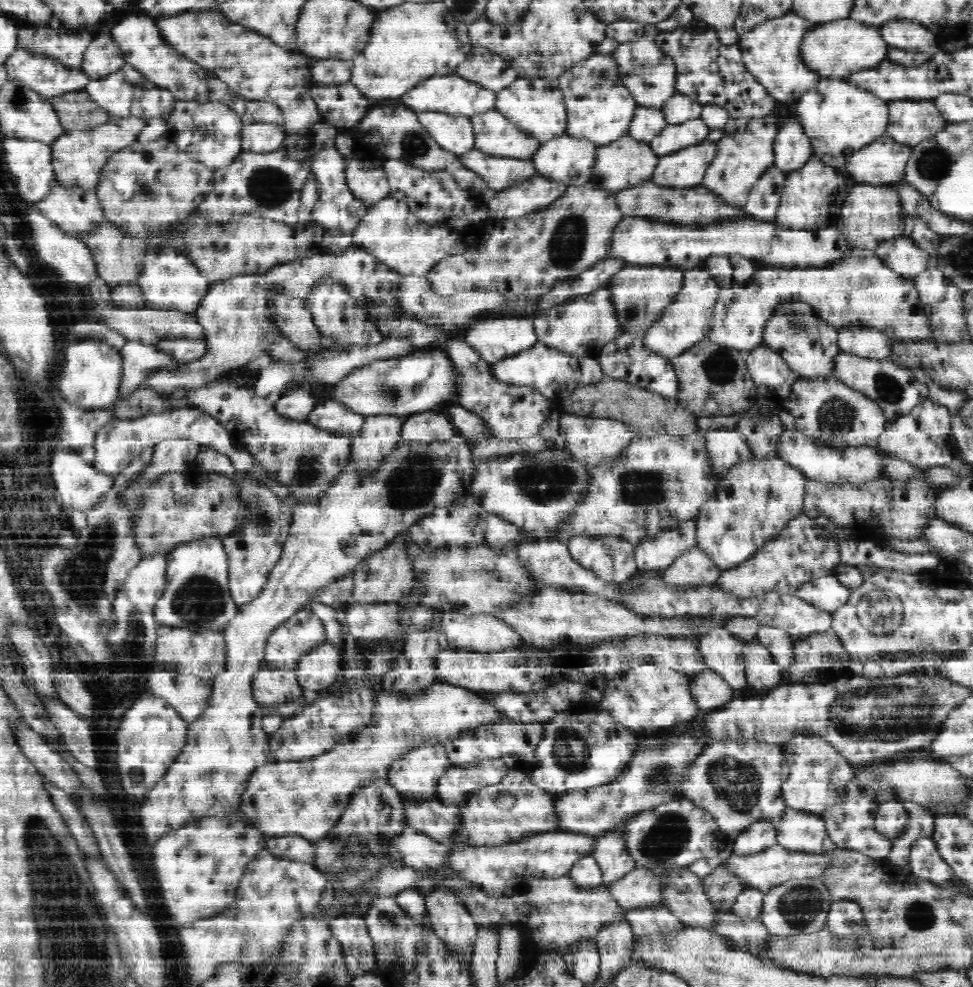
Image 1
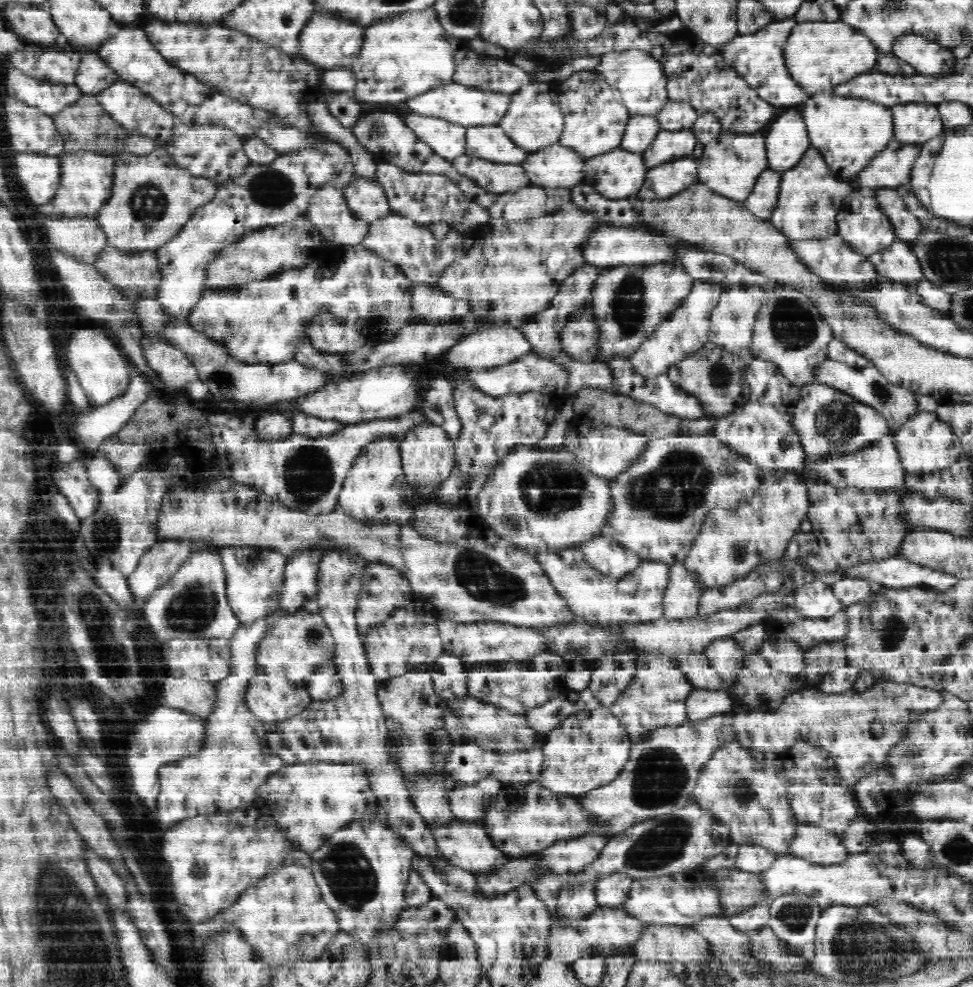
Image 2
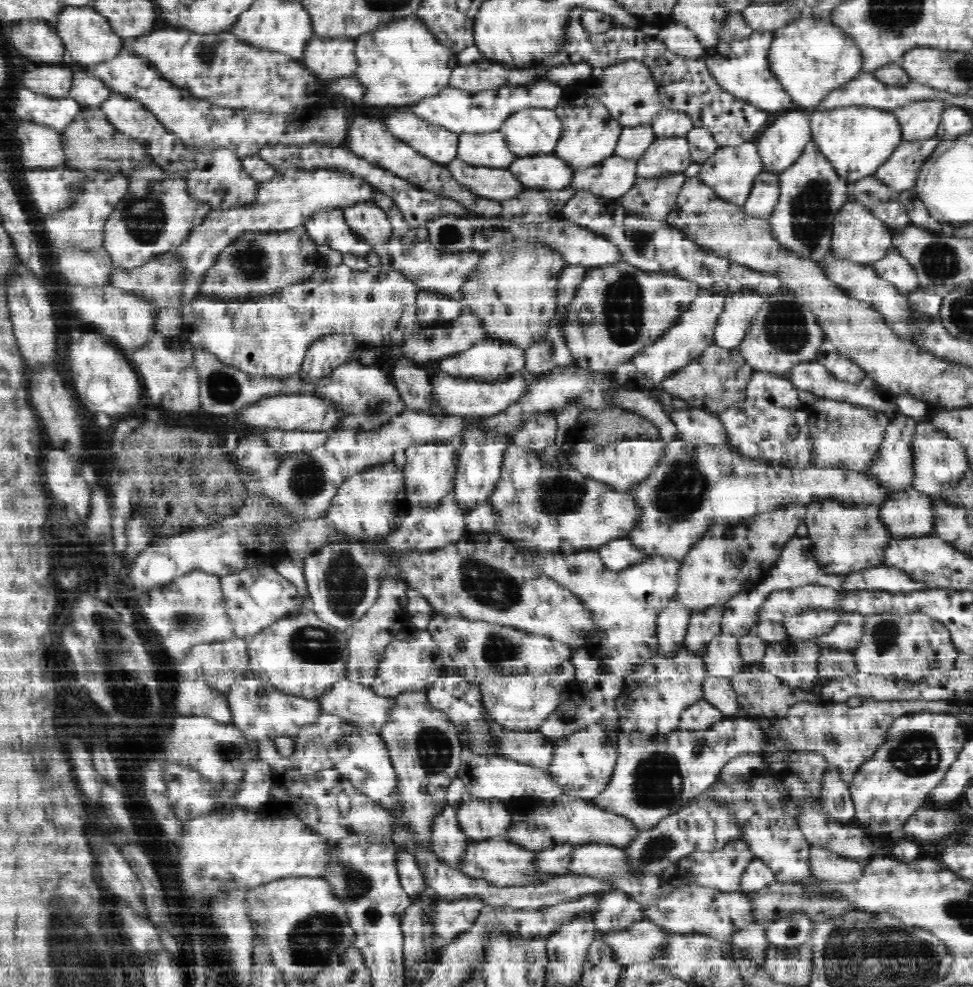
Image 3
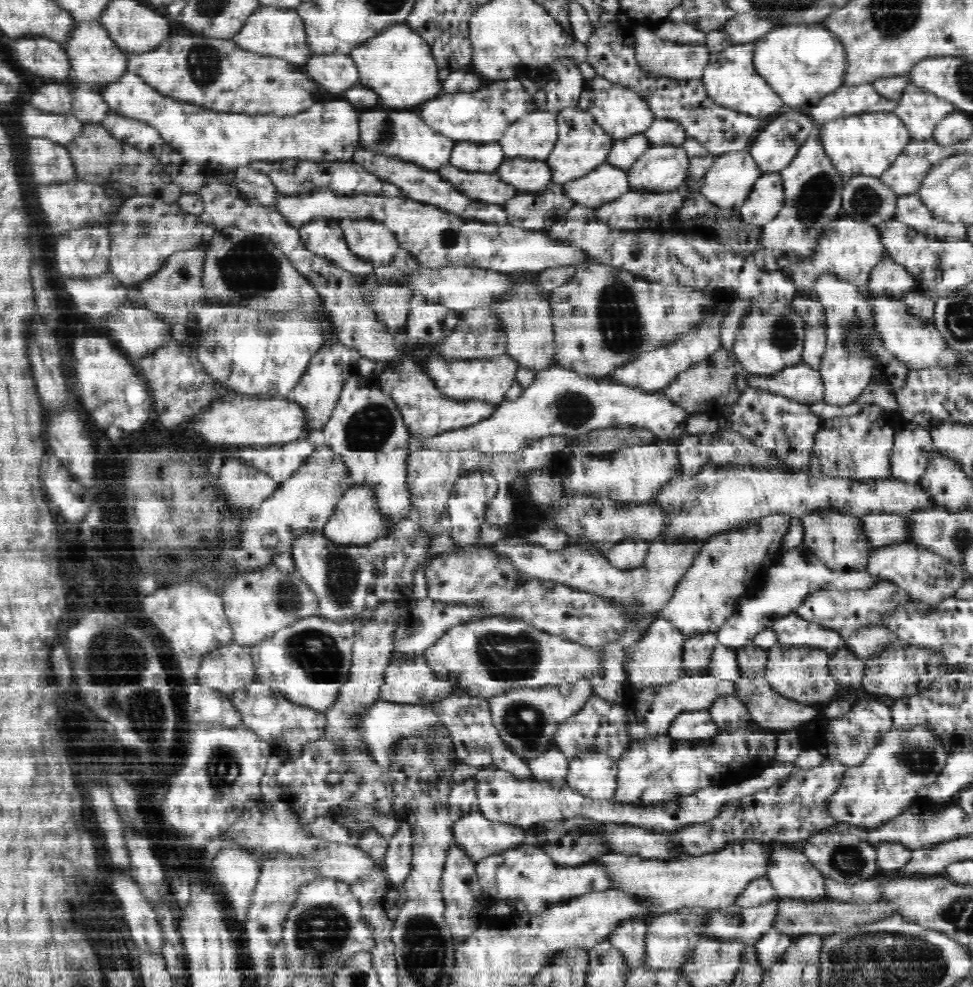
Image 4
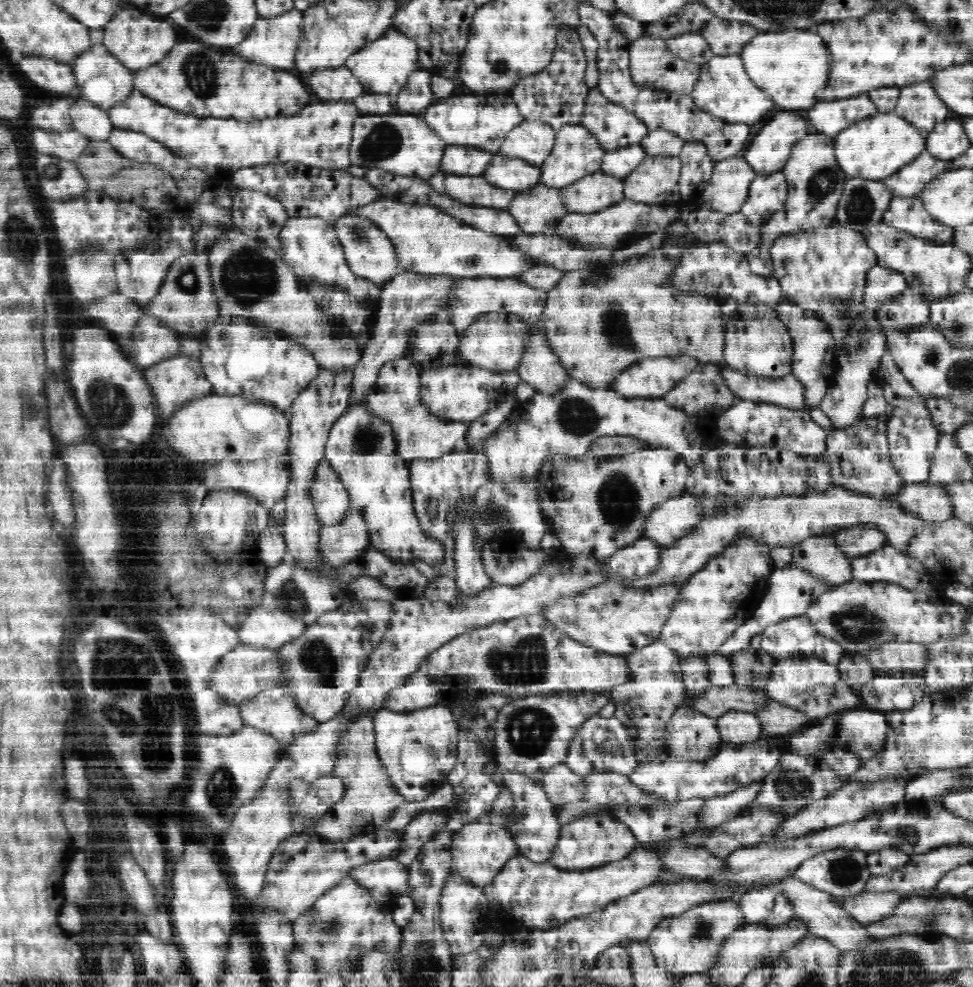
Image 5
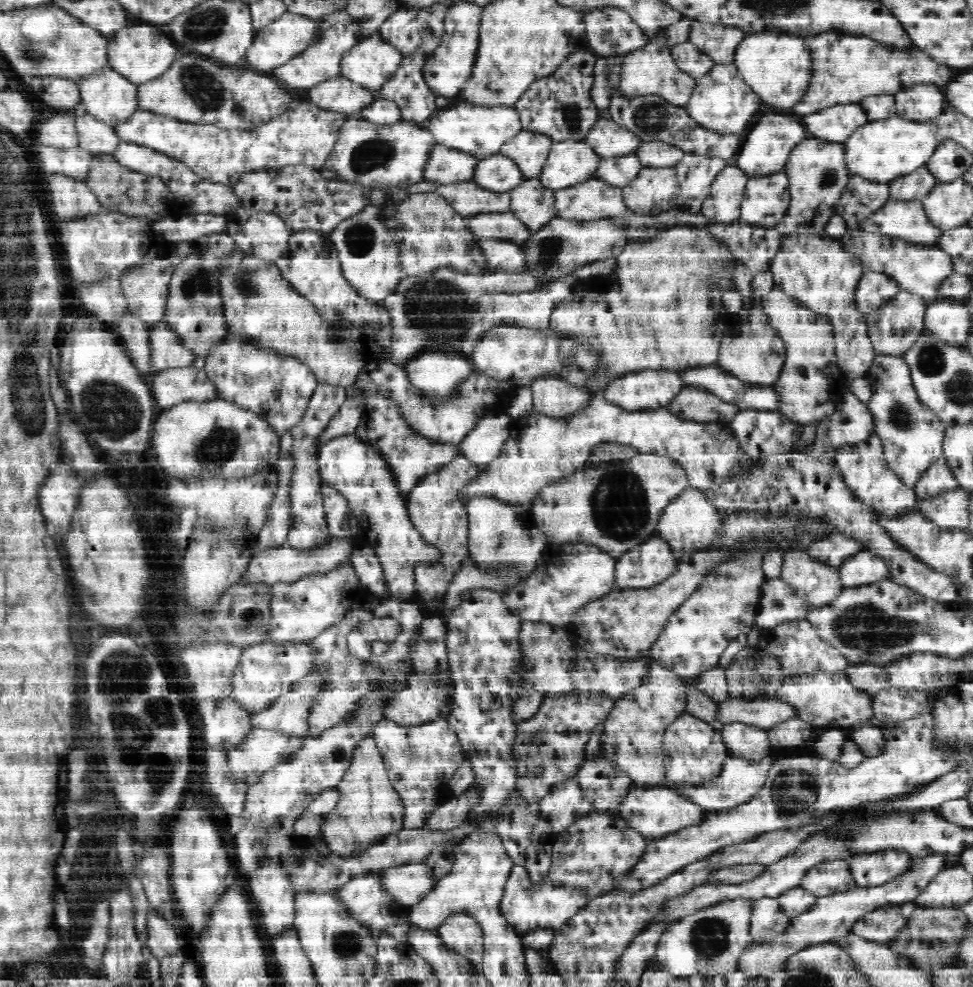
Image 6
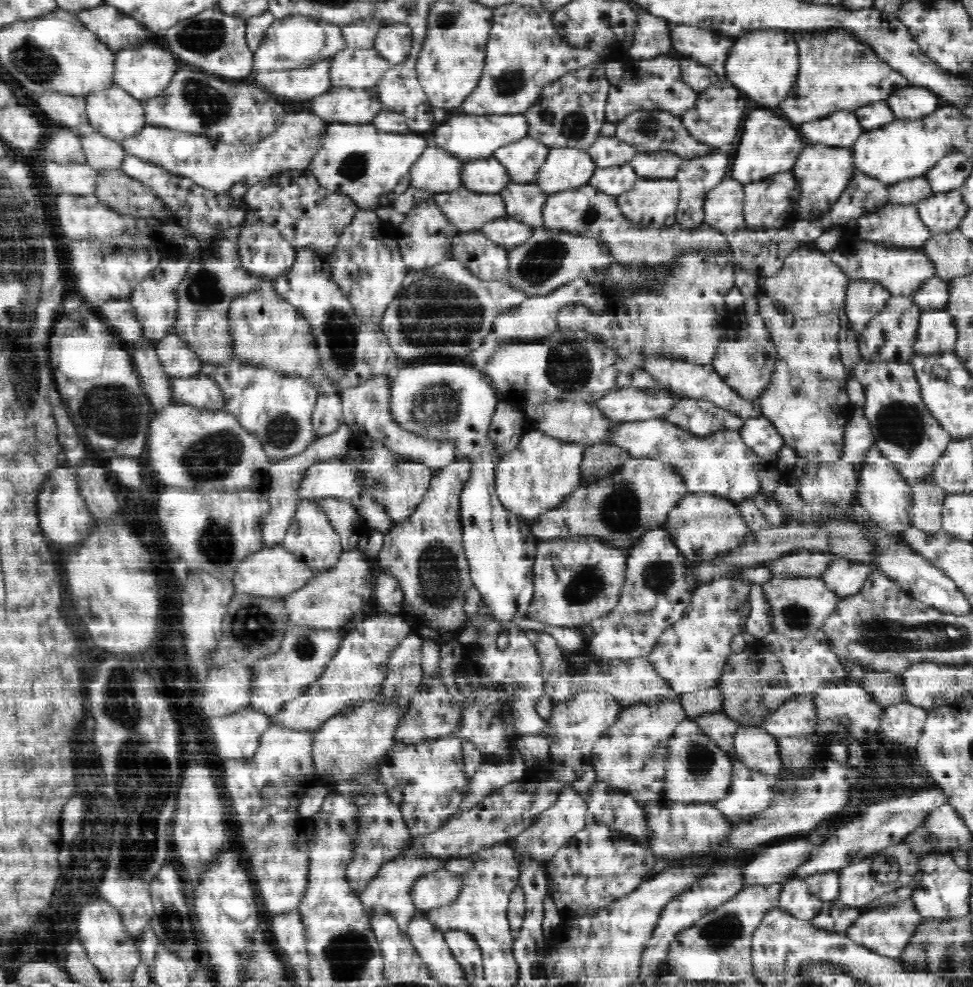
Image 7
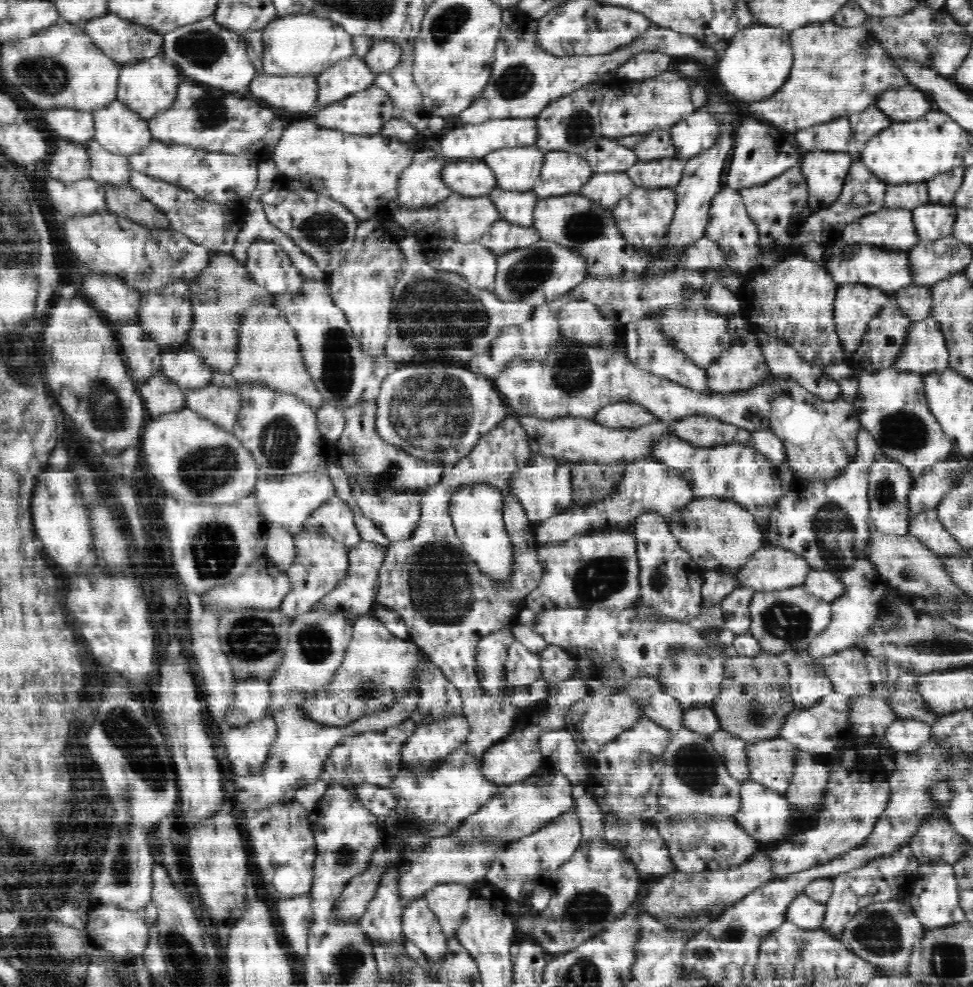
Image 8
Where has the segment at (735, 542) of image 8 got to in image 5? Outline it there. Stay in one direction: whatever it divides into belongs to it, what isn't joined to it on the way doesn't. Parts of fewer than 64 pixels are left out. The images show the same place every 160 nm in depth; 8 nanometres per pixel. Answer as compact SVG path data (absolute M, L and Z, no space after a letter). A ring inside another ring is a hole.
M684 492L666 499L647 515L643 522L643 538L668 546L690 534L702 519L694 496Z

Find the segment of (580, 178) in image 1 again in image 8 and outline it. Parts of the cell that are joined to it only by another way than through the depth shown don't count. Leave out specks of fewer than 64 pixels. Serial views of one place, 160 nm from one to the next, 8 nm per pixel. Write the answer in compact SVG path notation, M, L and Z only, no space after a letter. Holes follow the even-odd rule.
M448 159L448 166L442 170L442 179L450 190L466 197L487 195L497 187L493 170L482 160Z

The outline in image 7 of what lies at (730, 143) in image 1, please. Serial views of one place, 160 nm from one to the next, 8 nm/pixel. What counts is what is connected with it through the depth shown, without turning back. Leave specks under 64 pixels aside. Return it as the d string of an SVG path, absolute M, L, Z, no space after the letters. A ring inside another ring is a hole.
M727 175L708 192L705 202L705 218L704 222L722 234L730 234L736 230L744 230L747 228L743 215L744 208L744 184L734 179L732 175Z

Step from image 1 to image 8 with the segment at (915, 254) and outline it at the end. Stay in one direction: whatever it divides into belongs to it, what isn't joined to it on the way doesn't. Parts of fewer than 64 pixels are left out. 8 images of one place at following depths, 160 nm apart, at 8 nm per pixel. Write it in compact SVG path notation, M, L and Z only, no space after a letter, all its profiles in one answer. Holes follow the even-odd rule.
M839 285L837 298L834 301L834 323L837 324L838 335L841 336L842 344L846 352L849 352L847 362L852 357L864 338L870 324L876 315L882 311L882 307L889 301L890 295L878 287L870 285Z

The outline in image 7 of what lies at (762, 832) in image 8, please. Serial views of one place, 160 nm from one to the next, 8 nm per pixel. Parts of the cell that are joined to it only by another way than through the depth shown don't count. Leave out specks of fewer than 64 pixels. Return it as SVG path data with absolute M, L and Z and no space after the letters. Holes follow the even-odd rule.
M739 759L733 762L732 770L728 794L711 805L734 824L738 820L752 820L754 814L772 804L776 798L776 776L752 770Z

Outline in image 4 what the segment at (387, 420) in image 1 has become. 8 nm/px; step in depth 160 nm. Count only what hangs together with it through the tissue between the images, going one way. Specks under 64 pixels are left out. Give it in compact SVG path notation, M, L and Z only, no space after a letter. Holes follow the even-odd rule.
M353 483L339 496L335 504L334 514L320 531L332 542L341 542L343 545L365 545L377 538L388 534L392 521L378 509L376 491L370 483Z

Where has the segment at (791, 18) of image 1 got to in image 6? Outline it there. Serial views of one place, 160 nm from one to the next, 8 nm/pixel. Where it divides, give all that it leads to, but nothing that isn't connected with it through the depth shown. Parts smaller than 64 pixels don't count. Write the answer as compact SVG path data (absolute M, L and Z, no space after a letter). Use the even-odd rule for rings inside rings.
M719 63L712 66L697 81L692 98L685 109L696 123L710 130L742 133L752 122L752 118L756 118L762 110L760 104L764 104L763 100L742 80L737 66L733 63Z

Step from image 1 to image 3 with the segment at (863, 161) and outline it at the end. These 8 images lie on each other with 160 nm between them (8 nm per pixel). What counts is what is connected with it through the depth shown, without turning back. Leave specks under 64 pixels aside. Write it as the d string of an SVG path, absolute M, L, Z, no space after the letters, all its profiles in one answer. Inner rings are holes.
M938 136L921 141L903 140L890 158L875 170L874 176L899 193L915 188L919 171L923 163L930 158L930 154L936 150L938 142Z

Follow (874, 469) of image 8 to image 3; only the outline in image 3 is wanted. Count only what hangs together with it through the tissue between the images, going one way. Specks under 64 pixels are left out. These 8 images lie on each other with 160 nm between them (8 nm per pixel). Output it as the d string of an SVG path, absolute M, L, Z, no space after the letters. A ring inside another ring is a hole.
M826 397L818 398L816 404L806 405L804 409L807 414L807 428L810 431L812 465L864 473L875 462L890 421L884 413L879 413L871 407Z

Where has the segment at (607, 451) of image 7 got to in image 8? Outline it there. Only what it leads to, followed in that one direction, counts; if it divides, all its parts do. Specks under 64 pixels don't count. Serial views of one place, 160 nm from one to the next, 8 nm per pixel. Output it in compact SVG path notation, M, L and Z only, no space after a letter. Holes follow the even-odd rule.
M626 462L579 463L573 466L573 503L591 503L613 494L622 480Z

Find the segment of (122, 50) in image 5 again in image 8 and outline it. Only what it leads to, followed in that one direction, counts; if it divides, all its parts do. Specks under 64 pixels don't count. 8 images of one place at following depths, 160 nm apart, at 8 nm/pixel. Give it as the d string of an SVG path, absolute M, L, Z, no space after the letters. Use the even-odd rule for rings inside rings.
M152 55L141 61L124 63L119 70L117 99L137 111L146 121L150 121L152 115L166 110L174 102L178 92L178 82L182 78L179 68L162 56Z

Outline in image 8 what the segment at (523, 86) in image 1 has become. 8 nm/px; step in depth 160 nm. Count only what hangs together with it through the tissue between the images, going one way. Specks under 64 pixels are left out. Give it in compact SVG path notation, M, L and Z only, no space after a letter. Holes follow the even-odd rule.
M536 144L494 150L482 161L488 163L502 190L532 191L538 184L545 152Z

